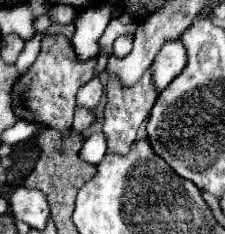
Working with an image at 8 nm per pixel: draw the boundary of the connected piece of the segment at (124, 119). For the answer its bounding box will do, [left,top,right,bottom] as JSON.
[102,74,158,154]

